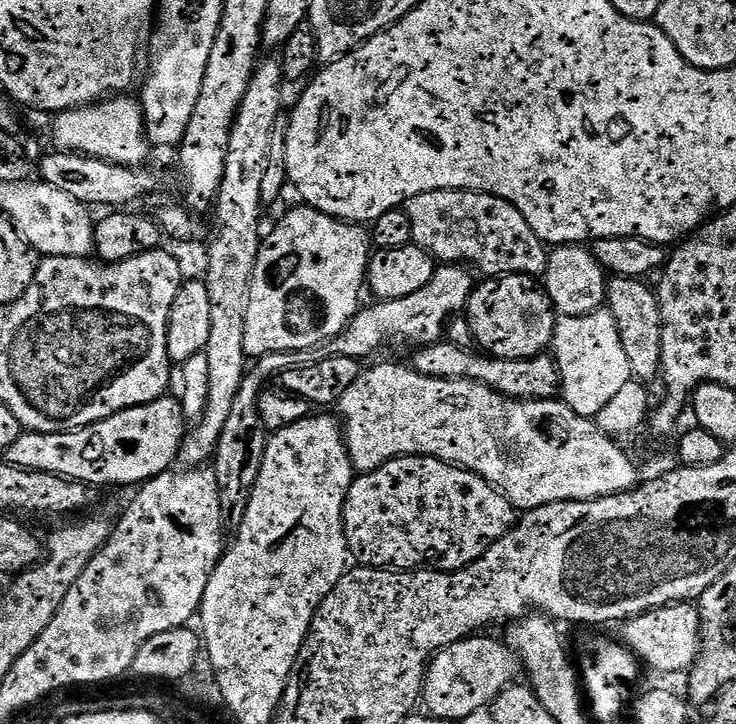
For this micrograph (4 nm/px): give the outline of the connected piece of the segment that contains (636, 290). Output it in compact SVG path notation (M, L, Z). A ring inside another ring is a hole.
M616 276L606 284L606 310L618 326L622 338L622 350L630 361L633 377L640 384L648 386L651 380L659 381L660 366L660 301L657 293L647 288L645 281L631 276Z

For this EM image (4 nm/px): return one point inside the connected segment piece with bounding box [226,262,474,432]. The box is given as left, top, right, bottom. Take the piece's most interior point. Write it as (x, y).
(423, 316)

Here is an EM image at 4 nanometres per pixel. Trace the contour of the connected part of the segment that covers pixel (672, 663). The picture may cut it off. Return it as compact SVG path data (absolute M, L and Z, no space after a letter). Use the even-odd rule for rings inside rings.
M688 602L669 604L667 608L655 608L623 625L623 643L631 649L637 660L649 664L656 672L687 673L700 654L700 625L702 615Z

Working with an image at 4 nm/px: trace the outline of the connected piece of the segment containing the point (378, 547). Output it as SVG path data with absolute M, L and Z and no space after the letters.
M399 456L378 470L357 475L344 499L344 537L351 559L366 568L420 570L427 566L441 572L456 572L473 564L518 520L517 509L492 484L478 474L457 468L432 456Z

